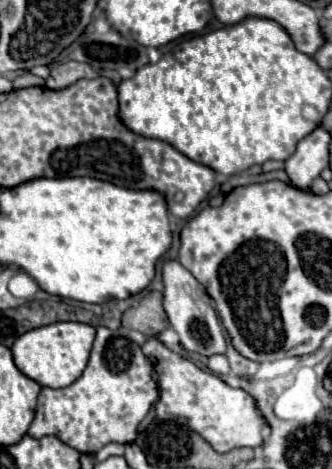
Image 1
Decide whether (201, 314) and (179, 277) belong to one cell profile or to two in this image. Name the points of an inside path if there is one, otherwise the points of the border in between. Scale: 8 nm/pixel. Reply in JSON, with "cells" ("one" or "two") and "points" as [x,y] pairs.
{"cells":"one","points":[[190,306]]}

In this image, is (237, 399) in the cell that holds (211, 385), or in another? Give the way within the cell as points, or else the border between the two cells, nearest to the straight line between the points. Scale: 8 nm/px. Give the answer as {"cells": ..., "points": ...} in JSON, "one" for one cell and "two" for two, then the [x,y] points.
{"cells":"one","points":[[225,391]]}

